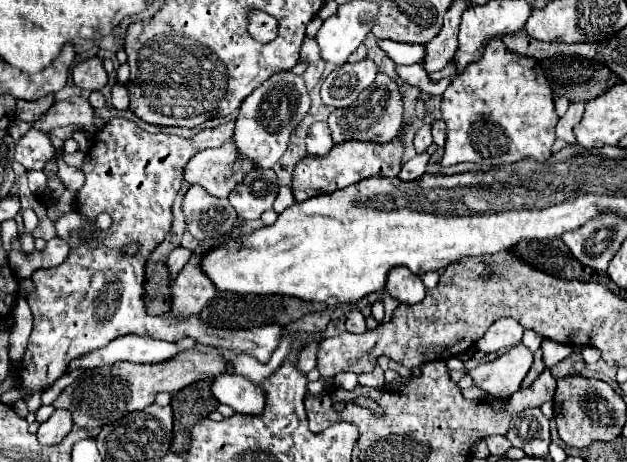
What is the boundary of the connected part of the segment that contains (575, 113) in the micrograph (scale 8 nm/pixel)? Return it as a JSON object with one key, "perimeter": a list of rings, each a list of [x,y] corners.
{"perimeter":[[[571,103],[567,113],[559,119],[557,123],[557,137],[567,141],[567,143],[575,143],[575,135],[573,135],[573,127],[581,121],[583,117],[583,111],[585,111],[585,103]]]}

